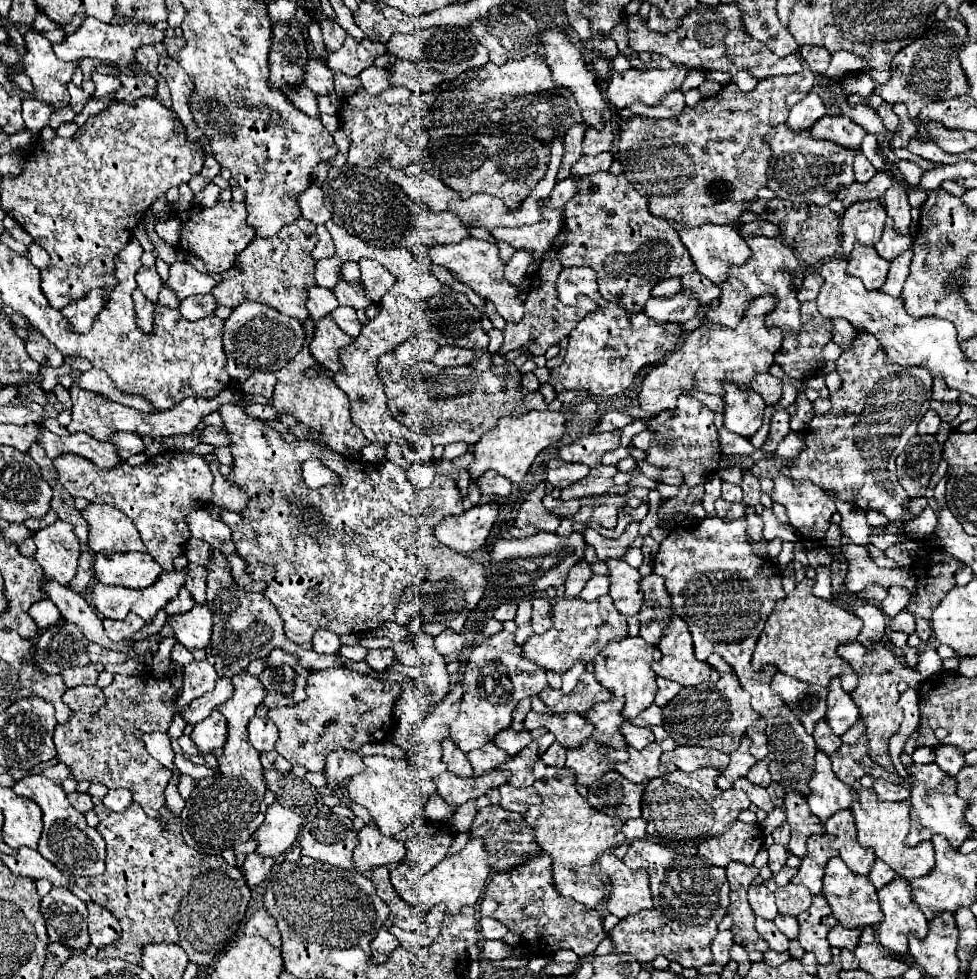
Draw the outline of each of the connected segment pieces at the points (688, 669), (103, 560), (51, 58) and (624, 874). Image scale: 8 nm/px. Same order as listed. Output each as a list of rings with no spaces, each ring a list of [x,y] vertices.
[[[678,615],[670,617],[670,625],[658,643],[658,649],[662,651],[662,659],[654,663],[656,675],[676,681],[684,687],[700,685],[706,681],[714,683],[718,679],[718,671],[714,671],[714,667],[694,657],[692,635],[688,631],[688,625],[678,619]]]
[[[102,551],[96,555],[94,573],[104,585],[144,589],[158,579],[162,567],[154,563],[150,553]]]
[[[30,29],[28,33],[24,33],[24,41],[26,55],[22,59],[22,67],[36,87],[34,97],[50,101],[56,109],[68,105],[70,97],[66,85],[70,83],[78,65],[72,61],[60,61],[54,55],[52,43],[42,31]]]
[[[604,853],[598,859],[602,873],[608,877],[610,895],[606,907],[612,915],[624,919],[644,909],[654,909],[648,875],[644,869],[630,869],[614,853]]]

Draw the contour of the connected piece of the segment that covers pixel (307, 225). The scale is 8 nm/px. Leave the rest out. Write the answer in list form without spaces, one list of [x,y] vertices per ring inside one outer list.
[[[302,215],[274,237],[254,237],[252,243],[242,251],[242,255],[238,255],[234,267],[222,273],[222,281],[216,283],[216,287],[212,289],[216,303],[226,307],[238,307],[242,301],[258,301],[278,309],[288,317],[304,321],[308,317],[308,289],[316,285],[314,261],[310,259],[310,251],[314,247],[316,225]]]

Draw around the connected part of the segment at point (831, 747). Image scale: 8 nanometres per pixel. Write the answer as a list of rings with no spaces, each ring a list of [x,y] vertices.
[[[820,719],[820,721],[816,723],[816,729],[814,729],[812,735],[814,735],[814,739],[816,739],[818,749],[824,751],[826,755],[832,755],[832,753],[842,745],[840,737],[836,737],[836,735],[830,731],[826,719]]]

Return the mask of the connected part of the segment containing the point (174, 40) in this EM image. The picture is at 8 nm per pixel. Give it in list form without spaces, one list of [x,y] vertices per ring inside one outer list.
[[[166,37],[166,39],[164,39],[164,47],[166,47],[168,57],[174,59],[176,53],[184,49],[184,39],[180,39],[180,37]]]

